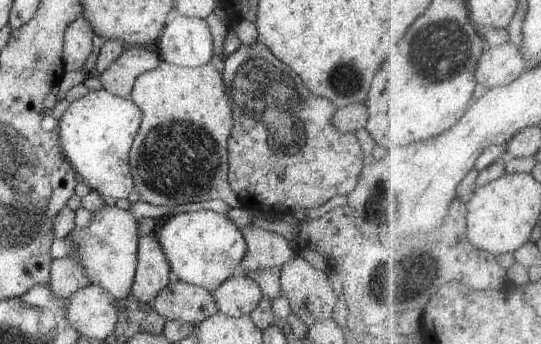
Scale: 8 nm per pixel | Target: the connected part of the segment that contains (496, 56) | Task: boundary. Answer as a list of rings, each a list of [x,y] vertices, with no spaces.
[[[515,43],[491,47],[484,52],[478,68],[478,81],[490,89],[513,84],[525,73],[524,52]]]

